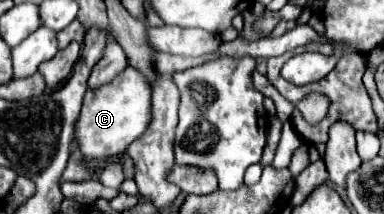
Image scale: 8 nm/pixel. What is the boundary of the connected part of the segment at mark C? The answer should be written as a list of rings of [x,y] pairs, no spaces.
[[[126,67],[112,83],[98,87],[92,93],[92,101],[88,89],[84,95],[84,107],[80,109],[80,123],[76,123],[76,143],[80,153],[90,159],[108,159],[124,153],[150,123],[150,99],[152,87],[134,67]]]

